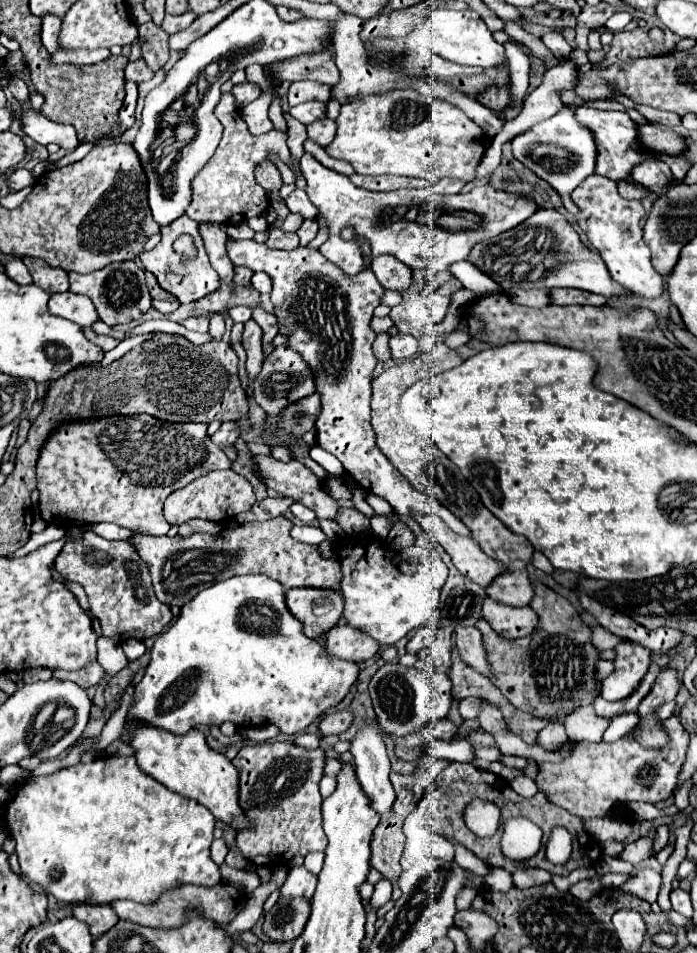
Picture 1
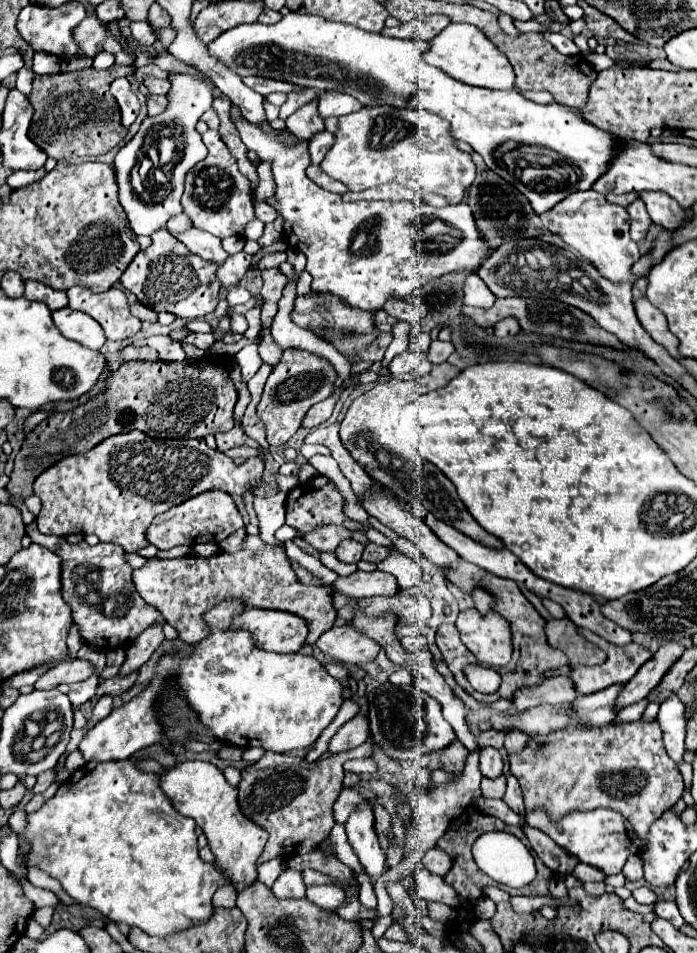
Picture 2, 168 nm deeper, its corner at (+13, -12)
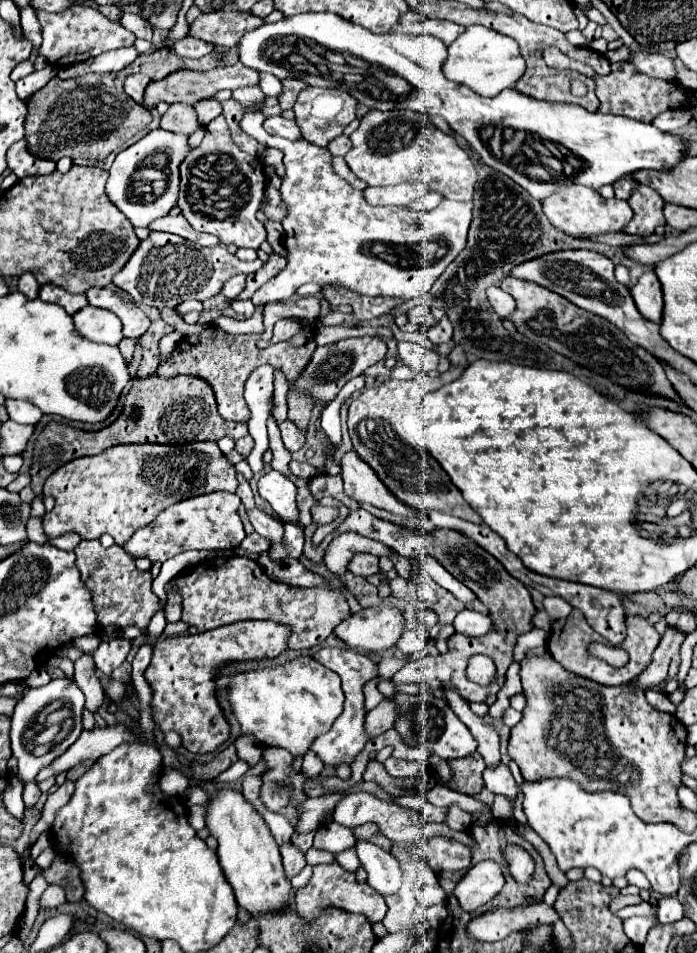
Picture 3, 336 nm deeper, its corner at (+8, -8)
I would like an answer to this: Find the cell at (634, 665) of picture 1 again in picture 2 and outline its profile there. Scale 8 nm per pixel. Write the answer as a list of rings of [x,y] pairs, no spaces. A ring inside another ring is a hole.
[[[579,629],[579,633],[589,639],[591,643],[595,643],[597,647],[601,647],[607,653],[607,661],[603,665],[595,665],[595,667],[585,667],[585,665],[573,665],[571,667],[571,681],[573,687],[577,689],[577,693],[595,693],[601,689],[607,689],[615,683],[627,683],[643,663],[647,663],[653,653],[649,649],[645,649],[639,643],[627,643],[623,647],[619,645],[611,645],[605,639],[599,639],[599,635]]]

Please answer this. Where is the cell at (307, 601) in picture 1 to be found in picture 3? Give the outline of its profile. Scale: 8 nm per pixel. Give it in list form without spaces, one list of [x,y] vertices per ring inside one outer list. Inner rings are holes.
[[[240,621],[240,623],[230,623],[206,633],[198,635],[174,635],[166,637],[164,641],[158,641],[154,645],[154,655],[152,663],[146,669],[144,677],[152,687],[154,699],[152,699],[152,715],[154,721],[160,725],[162,731],[176,731],[182,735],[182,745],[192,751],[192,753],[210,753],[214,751],[220,743],[228,739],[228,723],[224,721],[220,707],[214,699],[214,685],[212,679],[218,671],[220,665],[228,661],[240,661],[240,659],[264,659],[264,657],[278,657],[284,649],[288,649],[288,627],[282,627],[282,623],[272,623],[272,621]]]

